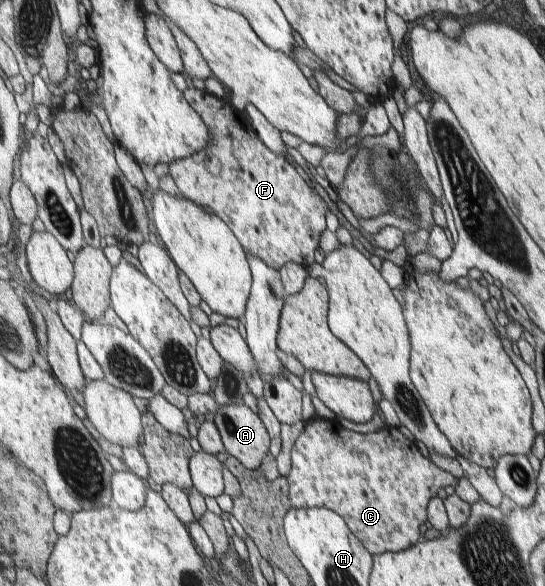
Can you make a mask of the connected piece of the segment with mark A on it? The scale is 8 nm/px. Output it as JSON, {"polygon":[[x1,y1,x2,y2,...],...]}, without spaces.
{"polygon":[[244,403,223,405,215,413,227,452,256,472,270,452,270,431,260,414]]}

